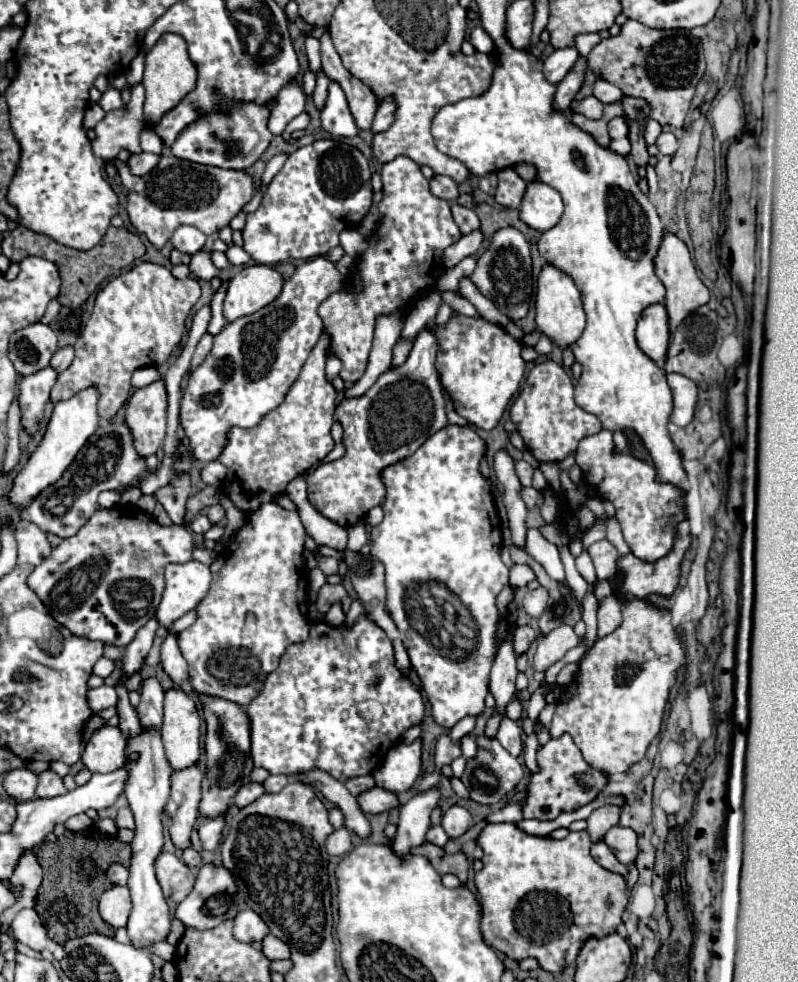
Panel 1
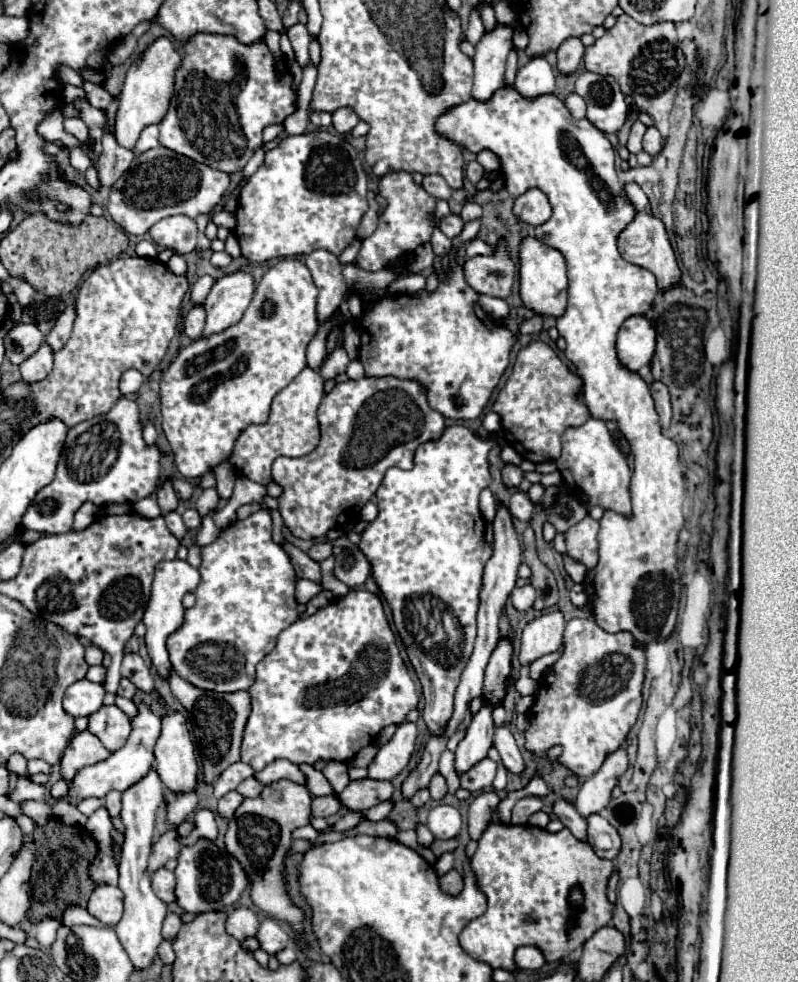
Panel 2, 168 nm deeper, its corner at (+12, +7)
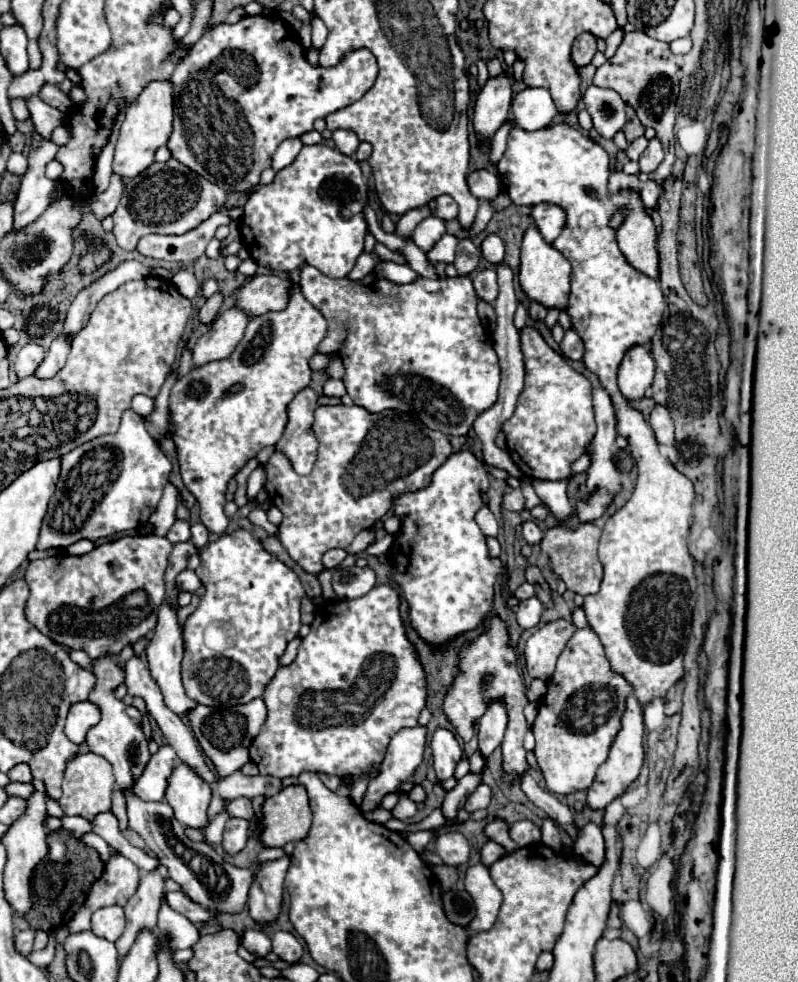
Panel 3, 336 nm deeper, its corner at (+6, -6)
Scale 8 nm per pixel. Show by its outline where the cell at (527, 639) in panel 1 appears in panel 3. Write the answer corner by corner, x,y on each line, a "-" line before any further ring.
495,702
487,708
487,712
483,714
481,722
479,722
479,752
481,756
489,756
503,740
507,728
507,710
505,704

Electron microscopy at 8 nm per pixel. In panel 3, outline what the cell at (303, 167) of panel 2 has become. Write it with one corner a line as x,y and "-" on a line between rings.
323,144
303,146
291,166
279,170
269,186
251,194
239,220
241,240
253,260
273,272
291,272
309,264
331,278
345,278
363,252
365,204
367,184
355,158

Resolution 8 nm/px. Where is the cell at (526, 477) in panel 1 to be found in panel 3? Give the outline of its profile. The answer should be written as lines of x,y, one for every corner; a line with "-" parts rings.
505,488
505,494
503,494
503,508
505,510
515,510
515,512
521,512
525,508
525,496
521,494
519,488

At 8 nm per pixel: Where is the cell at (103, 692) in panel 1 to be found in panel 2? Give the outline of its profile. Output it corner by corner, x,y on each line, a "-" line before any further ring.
81,679
67,687
63,707
69,715
83,717
97,711
103,705
103,697
105,697
105,691
99,683

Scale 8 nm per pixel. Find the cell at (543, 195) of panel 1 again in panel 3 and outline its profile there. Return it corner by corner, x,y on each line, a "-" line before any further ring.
537,204
531,216
547,242
553,242
565,228
565,210
557,204

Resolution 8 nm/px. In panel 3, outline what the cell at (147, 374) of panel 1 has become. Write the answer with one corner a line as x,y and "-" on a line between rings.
137,394
137,396
133,398
133,404
131,404
131,408
133,408
135,412
139,412
139,416
147,418
147,416
153,412
153,408
155,408
155,402
153,402
153,398
149,398
149,396

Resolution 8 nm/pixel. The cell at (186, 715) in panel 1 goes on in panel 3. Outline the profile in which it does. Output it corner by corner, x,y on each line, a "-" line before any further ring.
179,764
173,770
165,798
175,810
175,818
181,824
195,828
199,832
207,828
209,824
207,808
211,802
211,788
189,766

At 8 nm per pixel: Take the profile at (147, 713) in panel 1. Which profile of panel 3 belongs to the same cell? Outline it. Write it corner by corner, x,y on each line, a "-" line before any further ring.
161,746
157,754
151,756
149,764
143,770
143,776
135,782
133,790
141,800
163,800
167,790
167,780
179,764
175,750
171,746

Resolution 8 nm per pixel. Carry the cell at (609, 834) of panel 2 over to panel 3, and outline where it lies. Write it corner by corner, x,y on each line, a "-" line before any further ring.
585,824
579,830
579,840
575,840
573,844
573,854
579,856
579,860
601,866
605,860
605,840
601,828
595,824

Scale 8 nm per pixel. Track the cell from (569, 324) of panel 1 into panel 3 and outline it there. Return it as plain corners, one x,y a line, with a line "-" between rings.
529,226
523,234
521,270
519,270
519,280
521,280
519,284
525,290
525,294
531,300
537,300
547,308
565,310
567,298
569,298
569,276
571,276
569,260
559,250
555,250
551,244
547,244
535,226

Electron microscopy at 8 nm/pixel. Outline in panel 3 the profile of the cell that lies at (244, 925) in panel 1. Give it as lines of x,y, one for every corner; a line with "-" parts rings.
249,928
243,932
243,946
257,958
265,958
271,952
271,940
263,930

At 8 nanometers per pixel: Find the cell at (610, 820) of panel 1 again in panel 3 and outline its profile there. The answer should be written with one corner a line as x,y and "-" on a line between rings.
629,696
627,698
627,708
623,712
621,730
617,732
617,736
611,744
611,752
609,752
607,760
599,766
597,776
595,776
595,780
593,780
593,784
587,792
587,804
591,808
603,810
611,800
621,796
629,788
629,784
637,778
637,774
641,770
641,764
643,764
643,732
645,732
643,706
639,704
639,700
635,696

